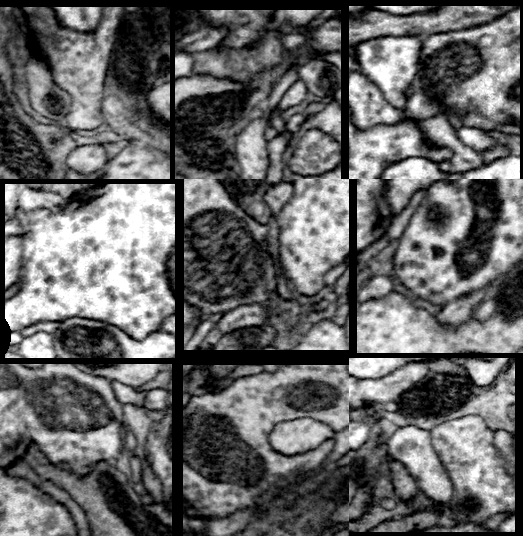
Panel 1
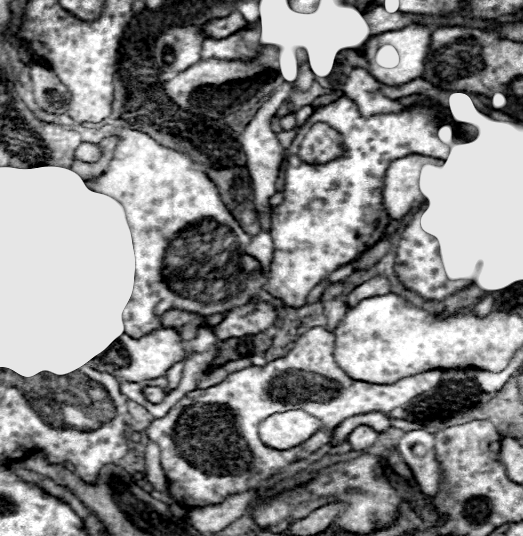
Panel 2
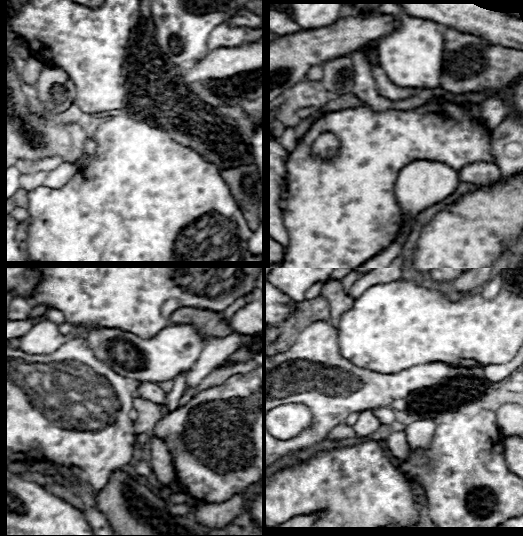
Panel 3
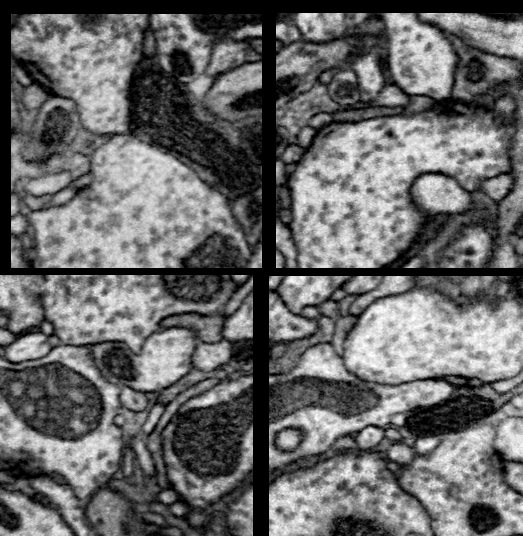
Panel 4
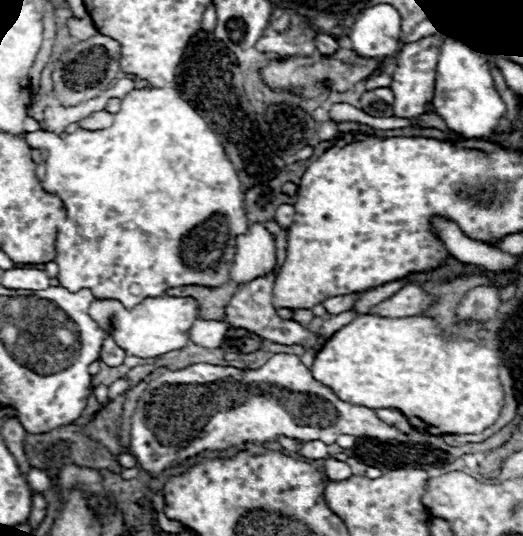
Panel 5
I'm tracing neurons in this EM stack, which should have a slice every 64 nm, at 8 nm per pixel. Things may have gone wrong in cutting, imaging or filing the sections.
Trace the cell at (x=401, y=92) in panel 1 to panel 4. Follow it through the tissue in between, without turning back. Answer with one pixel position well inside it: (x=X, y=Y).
(x=421, y=61)

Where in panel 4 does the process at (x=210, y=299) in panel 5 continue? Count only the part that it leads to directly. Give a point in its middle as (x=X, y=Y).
(x=207, y=328)

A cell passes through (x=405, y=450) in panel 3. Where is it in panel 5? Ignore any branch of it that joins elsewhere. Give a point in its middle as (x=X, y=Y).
(x=338, y=471)

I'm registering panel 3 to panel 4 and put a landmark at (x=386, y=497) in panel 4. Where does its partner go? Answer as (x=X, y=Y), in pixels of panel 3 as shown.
(x=383, y=480)

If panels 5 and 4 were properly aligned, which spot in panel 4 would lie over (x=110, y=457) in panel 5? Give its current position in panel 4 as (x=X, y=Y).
(x=159, y=498)

